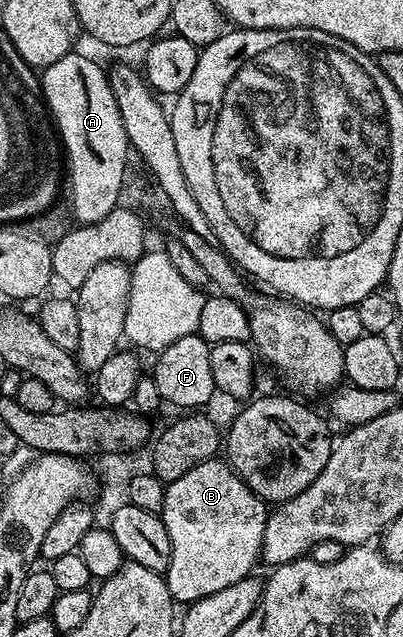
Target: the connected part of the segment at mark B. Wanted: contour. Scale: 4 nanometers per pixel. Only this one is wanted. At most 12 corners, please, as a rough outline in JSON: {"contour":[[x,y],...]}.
{"contour":[[213,458],[167,485],[173,601],[253,571],[269,509]]}

